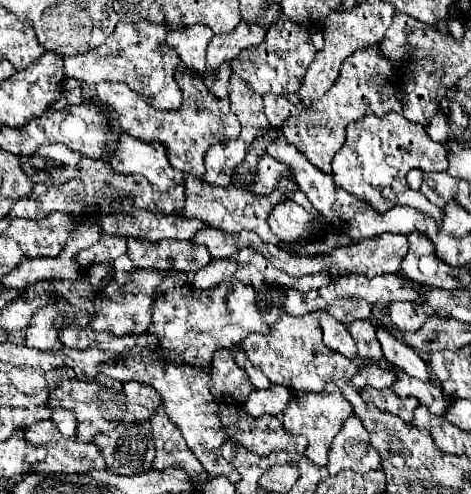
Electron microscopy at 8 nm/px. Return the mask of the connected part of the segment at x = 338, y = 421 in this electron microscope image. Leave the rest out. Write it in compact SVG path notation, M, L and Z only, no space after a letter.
M328 383L322 393L304 393L304 391L292 391L292 399L288 405L288 411L284 411L282 421L288 433L292 435L304 435L308 439L308 447L304 455L312 459L316 465L326 465L328 451L332 445L332 439L340 431L342 423L352 415L352 405L342 397L340 389L334 387L334 383Z

